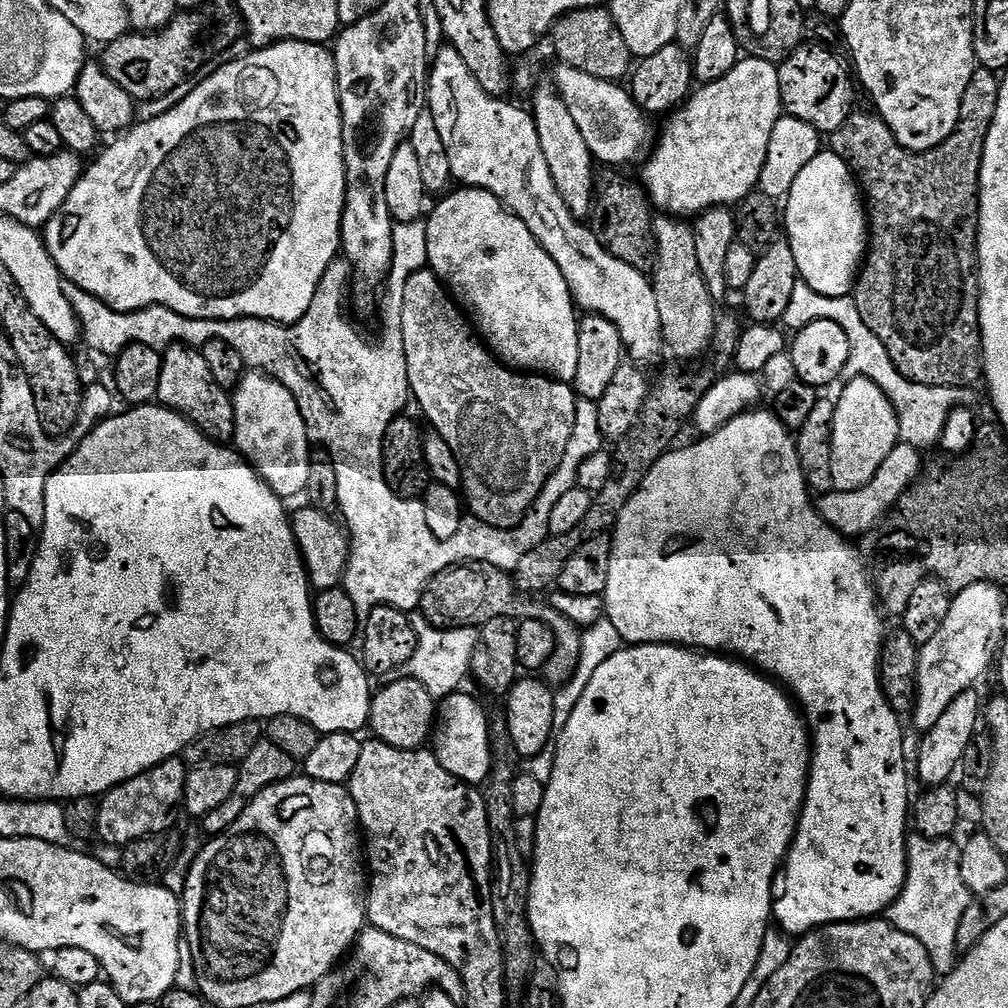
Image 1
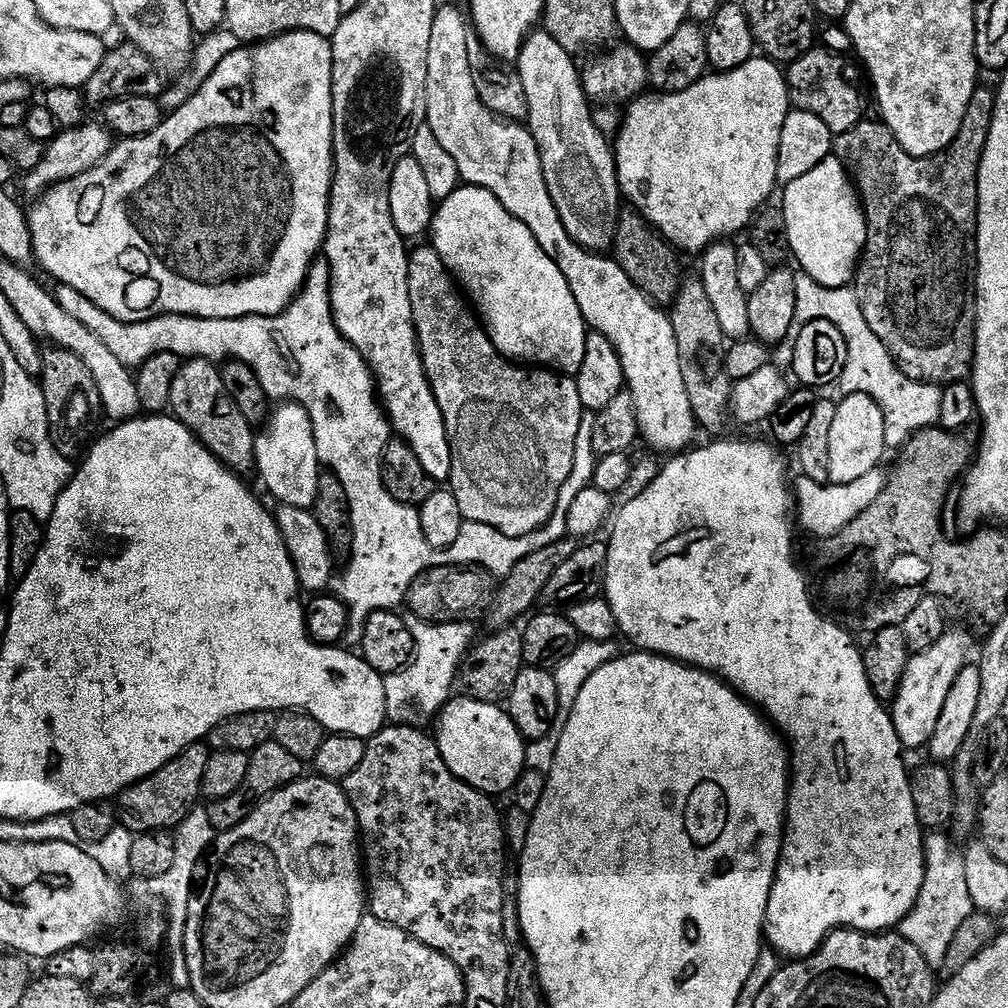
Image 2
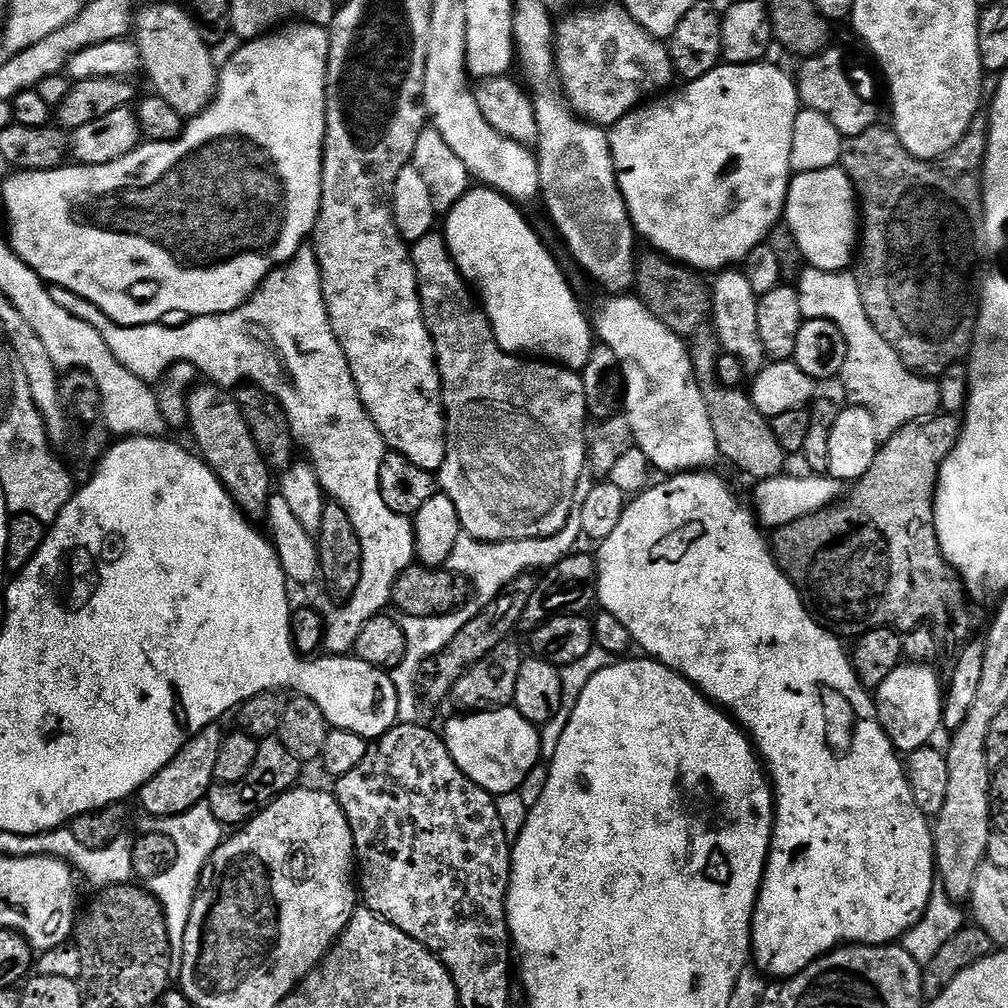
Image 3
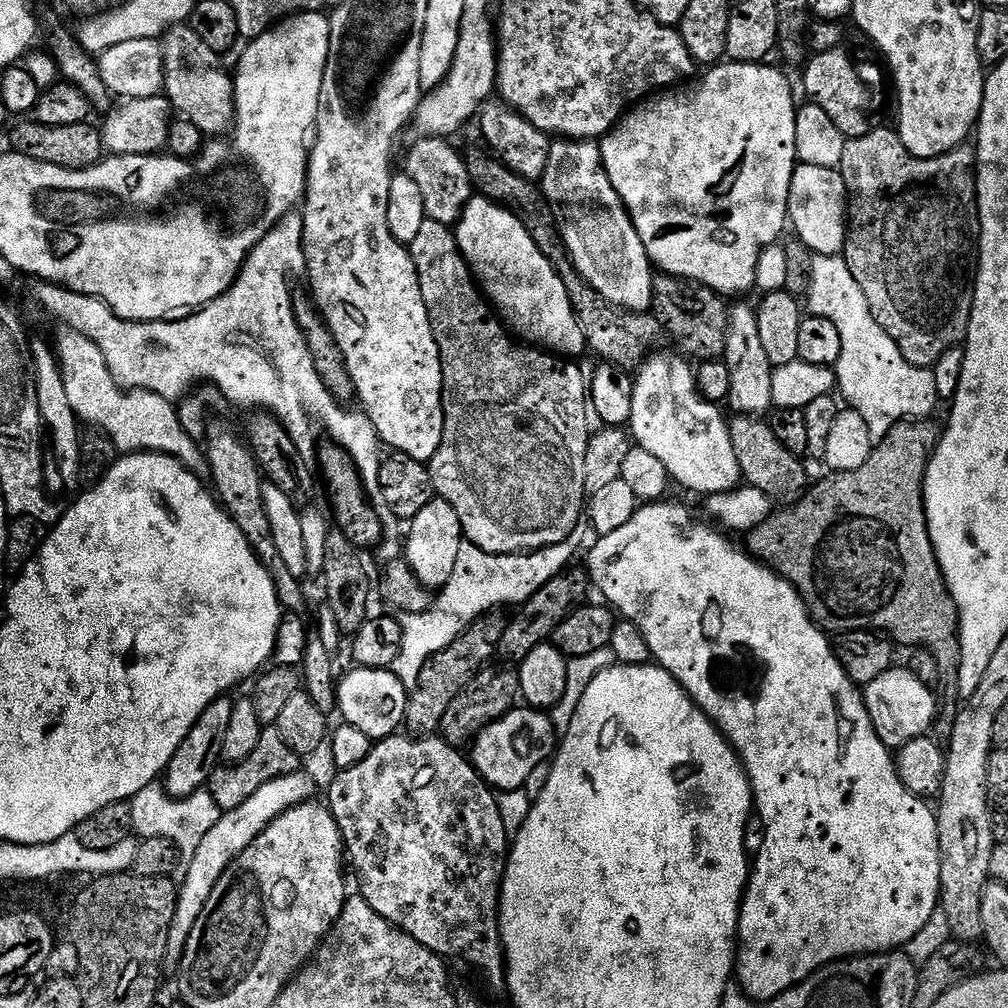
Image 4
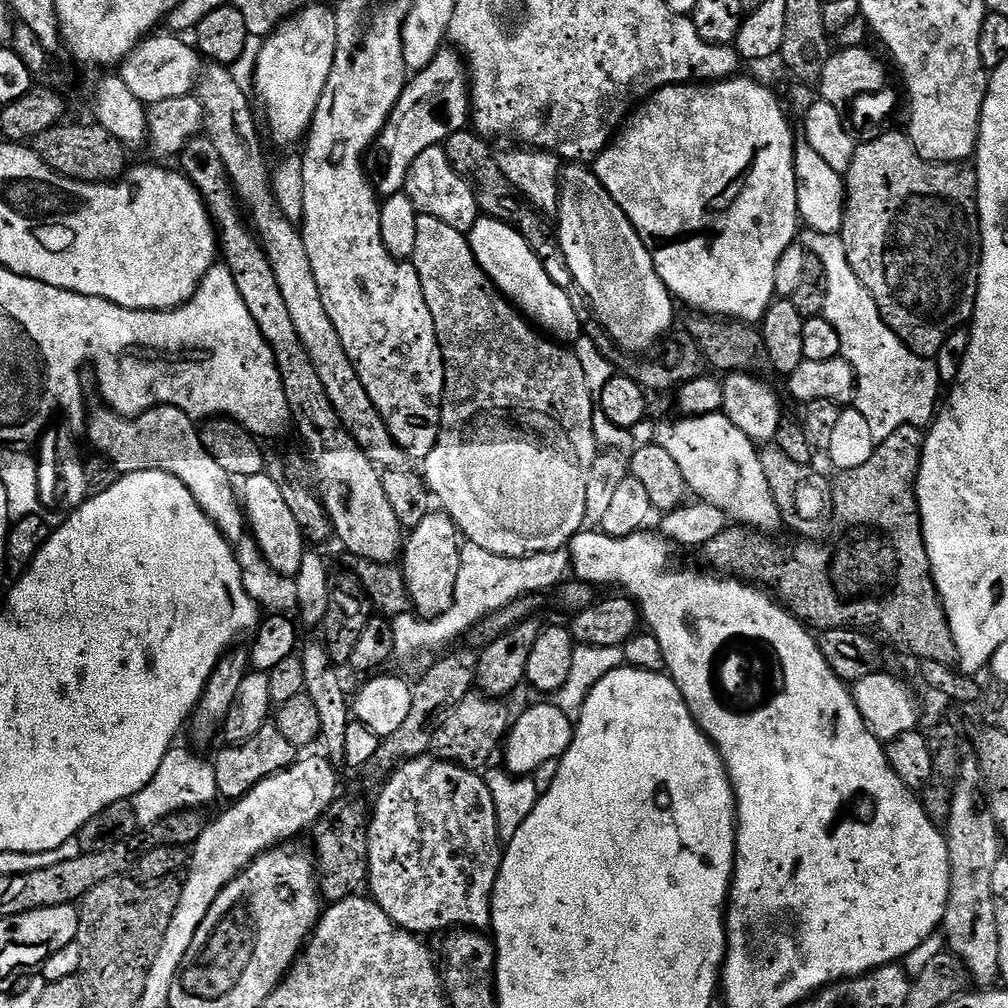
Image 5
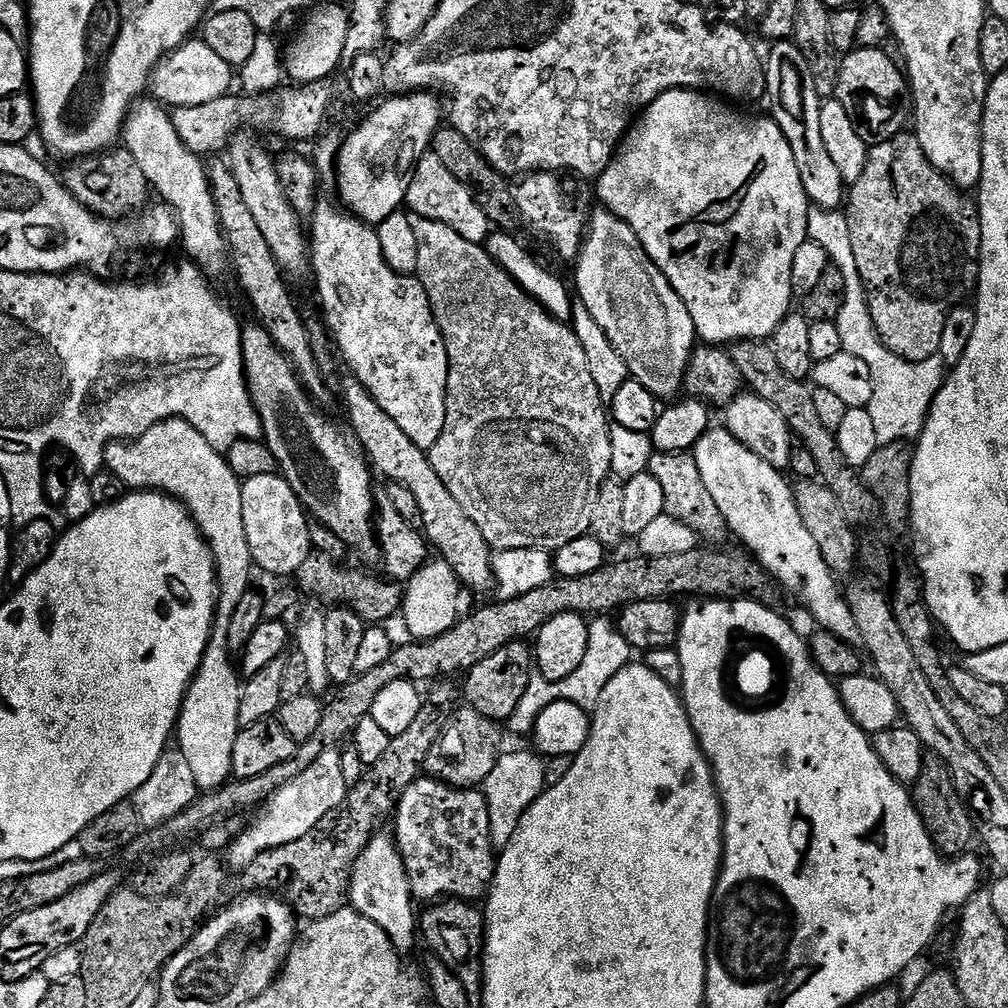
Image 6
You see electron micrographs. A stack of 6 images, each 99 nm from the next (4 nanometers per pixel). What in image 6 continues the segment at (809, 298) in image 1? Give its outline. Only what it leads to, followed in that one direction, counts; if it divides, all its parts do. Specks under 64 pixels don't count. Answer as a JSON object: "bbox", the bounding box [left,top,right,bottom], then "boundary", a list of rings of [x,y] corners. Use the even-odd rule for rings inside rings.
{"bbox":[808,207,946,445],"boundary":[[[813,207],[808,213],[808,239],[818,242],[818,246],[826,250],[829,261],[844,279],[844,301],[840,304],[840,313],[835,313],[834,319],[838,334],[842,334],[844,351],[854,354],[854,358],[862,358],[862,362],[870,366],[872,393],[867,410],[874,422],[874,430],[878,433],[878,442],[880,445],[899,444],[919,437],[928,421],[932,399],[939,394],[946,379],[944,361],[939,355],[934,355],[922,362],[910,362],[893,354],[880,340],[868,309],[868,293],[858,274],[858,262],[854,262],[850,226],[843,211]]]}

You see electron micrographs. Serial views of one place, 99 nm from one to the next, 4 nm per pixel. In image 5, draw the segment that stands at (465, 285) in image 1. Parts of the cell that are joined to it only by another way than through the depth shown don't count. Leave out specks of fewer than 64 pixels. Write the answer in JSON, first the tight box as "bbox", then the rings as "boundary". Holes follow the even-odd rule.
{"bbox":[466,215,582,342],"boundary":[[[481,215],[466,235],[478,266],[482,266],[485,274],[496,283],[496,289],[511,300],[541,333],[557,342],[572,342],[568,340],[582,336],[580,316],[568,297],[569,289],[559,288],[554,286],[554,282],[550,282],[546,270],[542,270],[542,262],[536,257],[534,250],[526,246],[526,238],[522,238],[515,226],[495,220],[493,216]]]}

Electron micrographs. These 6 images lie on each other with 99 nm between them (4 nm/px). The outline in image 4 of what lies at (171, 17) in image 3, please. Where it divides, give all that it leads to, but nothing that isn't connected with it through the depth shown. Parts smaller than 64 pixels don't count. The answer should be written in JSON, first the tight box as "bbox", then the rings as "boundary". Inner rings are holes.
{"bbox":[162,24,236,138],"boundary":[[[180,24],[177,28],[171,28],[162,37],[162,47],[164,49],[164,90],[163,95],[168,97],[173,109],[183,119],[194,122],[198,130],[204,132],[205,137],[220,138],[231,133],[236,123],[236,86],[233,77],[224,69],[221,53],[210,50],[198,34],[188,24]]]}

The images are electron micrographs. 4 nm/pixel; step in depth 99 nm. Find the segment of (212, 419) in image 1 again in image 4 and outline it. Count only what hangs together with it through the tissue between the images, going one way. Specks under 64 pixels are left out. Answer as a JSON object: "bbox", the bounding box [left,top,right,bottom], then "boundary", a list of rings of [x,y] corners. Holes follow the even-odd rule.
{"bbox":[206,431,305,614],"boundary":[[[213,431],[206,441],[206,468],[207,471],[212,471],[211,487],[221,508],[236,523],[238,530],[242,530],[258,562],[270,574],[276,597],[280,599],[281,609],[292,614],[303,613],[305,611],[304,588],[300,585],[303,583],[301,577],[290,574],[290,570],[286,570],[286,562],[282,562],[282,554],[278,554],[278,546],[274,546],[274,530],[270,530],[266,502],[262,502],[262,490],[266,481],[260,467],[256,464],[256,459],[252,456],[252,449],[241,437],[239,440],[232,432]]]}

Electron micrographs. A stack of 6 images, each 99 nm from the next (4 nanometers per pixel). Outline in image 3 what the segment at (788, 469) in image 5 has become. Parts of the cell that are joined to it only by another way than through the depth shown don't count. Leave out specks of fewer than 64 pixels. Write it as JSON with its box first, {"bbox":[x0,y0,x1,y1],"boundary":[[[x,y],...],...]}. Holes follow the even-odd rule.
{"bbox":[689,328,786,481],"boundary":[[[703,328],[691,339],[689,356],[693,376],[704,391],[706,410],[710,414],[710,426],[714,426],[714,438],[723,459],[741,468],[753,481],[781,475],[785,471],[786,453],[778,446],[769,417],[763,416],[754,406],[751,395],[743,387],[721,388],[716,379],[716,364],[720,353],[719,341],[709,329]]]}

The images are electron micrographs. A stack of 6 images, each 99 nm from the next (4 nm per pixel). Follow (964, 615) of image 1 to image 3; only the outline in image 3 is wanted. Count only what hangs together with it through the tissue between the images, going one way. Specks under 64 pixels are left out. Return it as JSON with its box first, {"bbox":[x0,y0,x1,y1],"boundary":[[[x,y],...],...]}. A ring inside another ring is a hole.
{"bbox":[874,662,944,754],"boundary":[[[901,662],[899,666],[886,677],[882,686],[874,689],[876,717],[897,752],[907,754],[927,748],[933,743],[932,735],[941,731],[944,714],[944,696],[942,695],[942,680],[936,677],[935,667],[927,664]]]}

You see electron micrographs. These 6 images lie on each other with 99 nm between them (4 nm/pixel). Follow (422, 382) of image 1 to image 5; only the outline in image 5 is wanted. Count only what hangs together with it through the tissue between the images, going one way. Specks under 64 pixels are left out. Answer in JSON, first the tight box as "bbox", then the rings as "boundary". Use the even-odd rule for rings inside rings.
{"bbox":[410,215,598,556],"boundary":[[[418,215],[418,231],[416,242],[414,242],[414,254],[410,258],[410,263],[416,268],[418,278],[422,282],[422,294],[426,294],[426,306],[430,306],[430,318],[434,318],[434,330],[436,337],[440,343],[440,353],[444,359],[444,401],[440,404],[440,429],[438,430],[438,442],[434,442],[434,450],[430,450],[430,454],[422,461],[422,475],[425,484],[428,485],[433,497],[438,501],[439,507],[447,512],[458,529],[459,535],[463,537],[467,543],[474,546],[482,546],[482,550],[490,550],[490,554],[498,554],[499,556],[533,556],[535,552],[553,552],[556,548],[565,547],[571,541],[577,532],[584,528],[584,519],[586,518],[586,488],[590,479],[590,470],[594,465],[595,458],[598,455],[598,445],[596,443],[596,435],[594,434],[594,414],[597,409],[594,407],[594,388],[588,385],[588,372],[584,369],[584,364],[571,352],[571,347],[565,346],[563,343],[557,342],[547,335],[541,334],[521,313],[511,300],[500,293],[496,289],[496,283],[485,274],[482,266],[478,266],[478,262],[474,258],[474,250],[468,245],[468,237],[463,232],[454,230],[454,226],[446,226],[446,222],[438,222],[438,218],[430,218],[429,216]]]}

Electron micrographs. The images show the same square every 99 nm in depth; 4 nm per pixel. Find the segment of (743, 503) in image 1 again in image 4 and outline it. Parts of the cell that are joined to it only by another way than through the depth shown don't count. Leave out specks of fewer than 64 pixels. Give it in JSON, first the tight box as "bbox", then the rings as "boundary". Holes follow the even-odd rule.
{"bbox":[586,503,940,1002],"boundary":[[[645,503],[637,507],[634,518],[630,518],[626,526],[614,530],[614,534],[599,537],[588,556],[586,571],[591,587],[595,591],[597,588],[625,621],[642,632],[652,652],[651,659],[683,686],[693,704],[701,708],[728,739],[748,771],[754,808],[758,816],[764,819],[764,841],[760,844],[760,853],[757,856],[755,853],[754,867],[748,878],[748,887],[744,889],[744,901],[740,904],[738,983],[751,1000],[771,1002],[828,964],[854,956],[903,949],[910,938],[914,938],[914,934],[918,934],[918,930],[930,922],[940,902],[940,843],[936,814],[931,807],[924,805],[927,803],[921,797],[910,794],[910,790],[902,786],[896,773],[893,753],[878,738],[864,705],[861,689],[846,674],[840,659],[836,657],[833,641],[812,621],[808,607],[794,586],[748,555],[743,547],[735,548],[723,531],[717,530],[707,519],[699,520],[686,505],[668,503]]]}

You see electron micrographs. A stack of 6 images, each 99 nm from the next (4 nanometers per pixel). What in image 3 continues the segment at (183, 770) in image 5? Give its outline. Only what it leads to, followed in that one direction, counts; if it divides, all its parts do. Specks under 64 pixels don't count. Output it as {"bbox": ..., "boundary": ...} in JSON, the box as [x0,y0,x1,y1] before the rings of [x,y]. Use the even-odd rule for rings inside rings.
{"bbox":[139,802,224,981],"boundary":[[[206,802],[199,803],[182,815],[171,817],[144,816],[140,822],[139,831],[142,834],[160,833],[166,835],[175,844],[176,856],[174,866],[160,874],[156,879],[146,882],[148,891],[163,906],[164,916],[167,922],[168,941],[171,950],[168,957],[171,960],[169,979],[179,981],[182,970],[182,958],[184,957],[185,934],[189,926],[190,911],[193,910],[193,902],[202,884],[202,872],[209,865],[213,853],[217,851],[224,840],[224,826],[218,822]]]}

